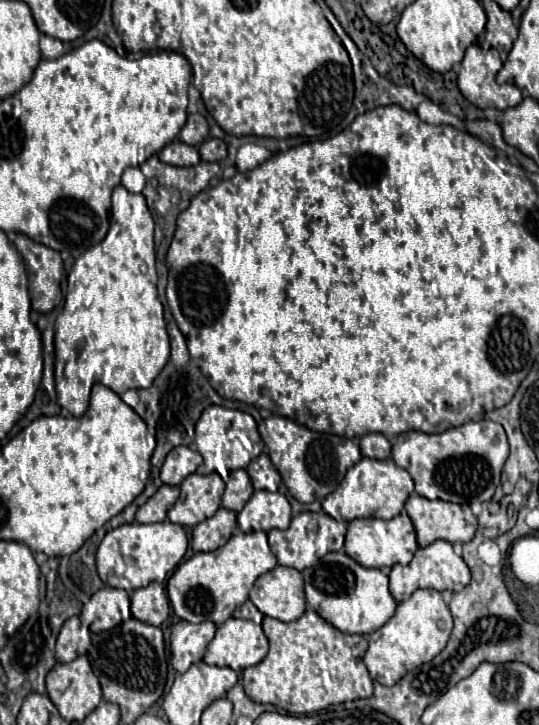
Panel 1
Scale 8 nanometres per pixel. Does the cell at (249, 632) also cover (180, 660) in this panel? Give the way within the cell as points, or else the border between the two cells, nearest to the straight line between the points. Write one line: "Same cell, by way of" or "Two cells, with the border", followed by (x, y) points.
Two cells, with the border (203, 660), (206, 649), (208, 648), (210, 641), (212, 641), (214, 635), (216, 634), (217, 626)

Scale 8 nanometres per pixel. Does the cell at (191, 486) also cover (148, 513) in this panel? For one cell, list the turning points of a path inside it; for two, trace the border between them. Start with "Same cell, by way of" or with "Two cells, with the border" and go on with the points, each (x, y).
Two cells, with the border (167, 518), (168, 511), (174, 506), (174, 503), (176, 503), (177, 498), (180, 496), (179, 486)

